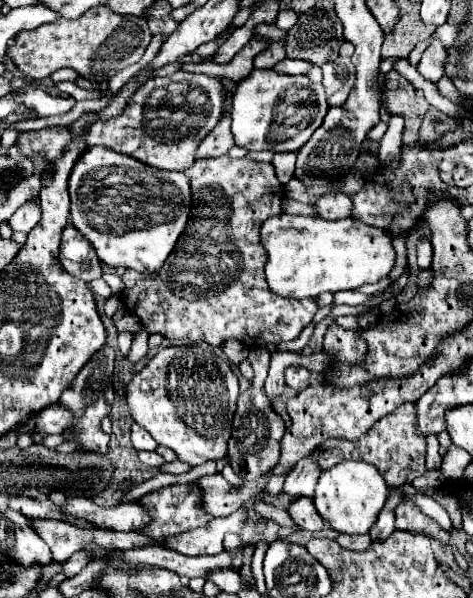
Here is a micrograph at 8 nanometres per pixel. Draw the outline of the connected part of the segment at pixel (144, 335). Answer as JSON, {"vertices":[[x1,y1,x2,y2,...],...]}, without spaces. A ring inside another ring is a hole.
{"vertices":[[144,327,134,333,132,349,130,349,130,353,128,353,128,359,130,359,130,361,140,361,140,359,148,353,148,337,150,337,150,333,144,331]]}

